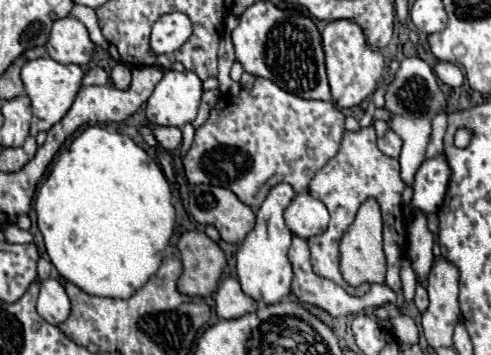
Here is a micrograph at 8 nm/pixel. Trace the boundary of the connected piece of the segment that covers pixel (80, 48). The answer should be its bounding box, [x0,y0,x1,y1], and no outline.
[46,17,96,65]

